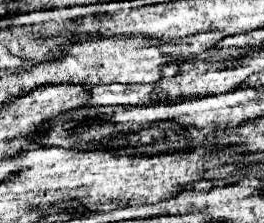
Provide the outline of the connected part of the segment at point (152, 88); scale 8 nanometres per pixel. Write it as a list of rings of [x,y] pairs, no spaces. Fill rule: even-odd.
[[[96,85],[87,87],[93,89],[91,97],[88,101],[91,106],[142,106],[153,105],[155,99],[153,95],[159,91],[157,85]]]

